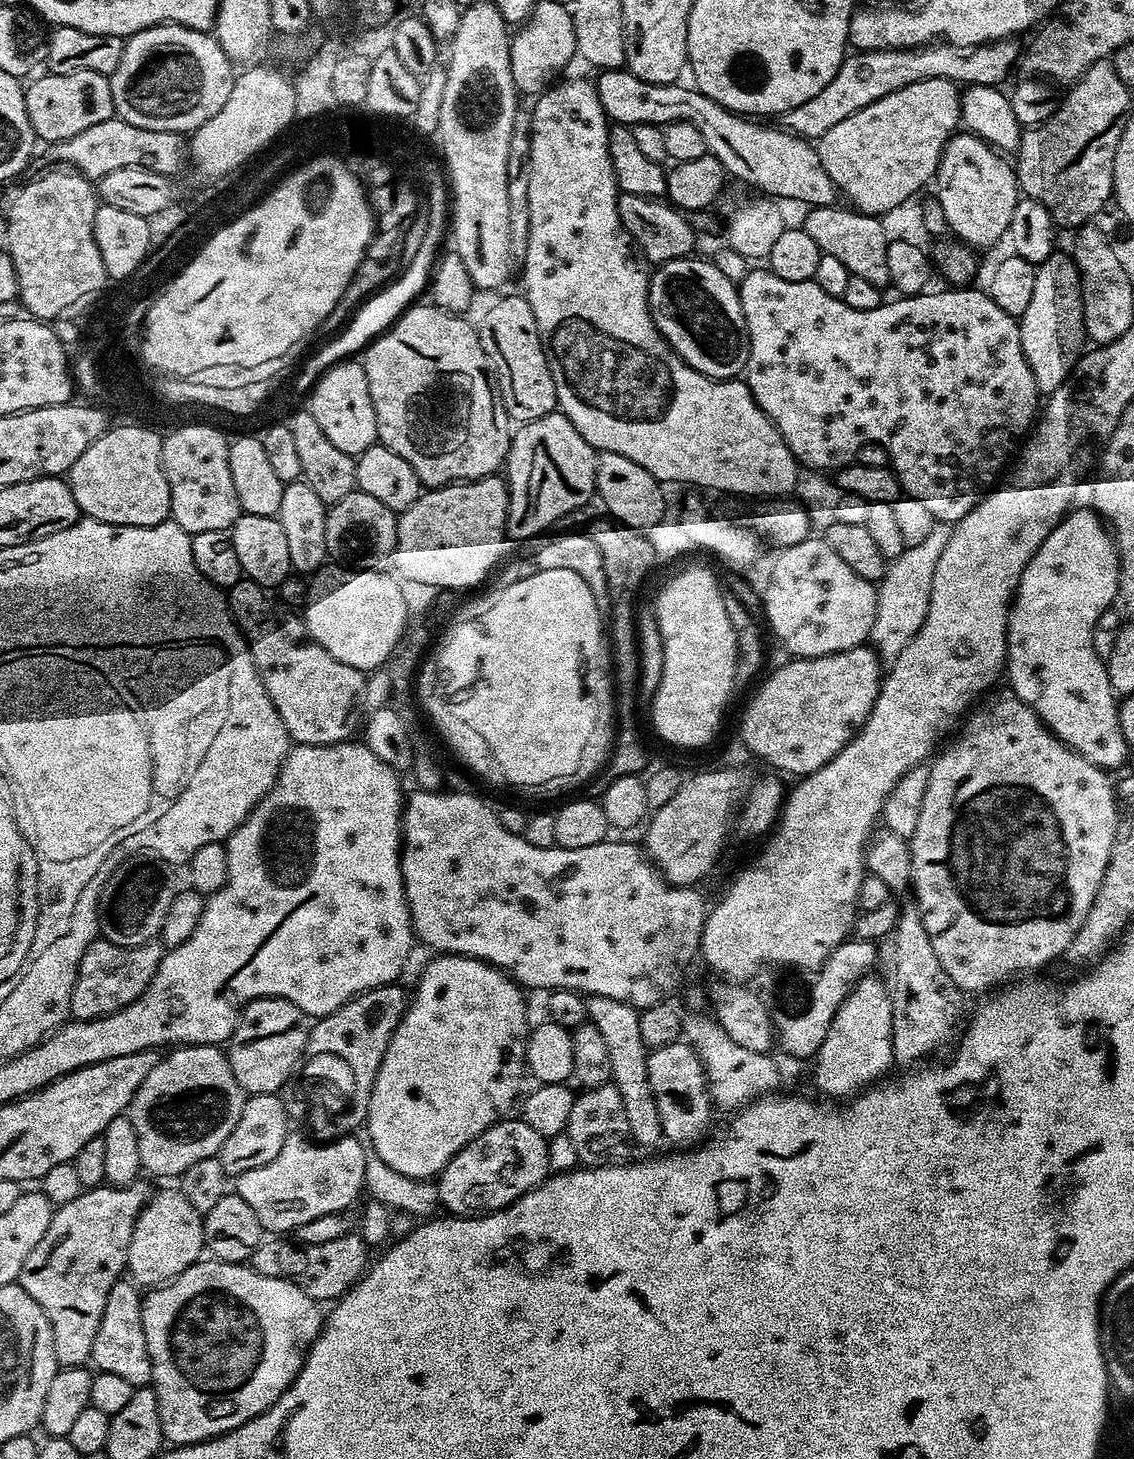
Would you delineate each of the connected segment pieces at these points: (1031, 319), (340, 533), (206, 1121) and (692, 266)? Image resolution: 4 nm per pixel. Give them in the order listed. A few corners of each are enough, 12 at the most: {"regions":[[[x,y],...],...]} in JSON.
{"regions":[[[1057,250],[1018,318],[1041,393],[1086,348],[1080,271]],[[359,490],[331,505],[326,550],[353,568],[396,554],[397,513]],[[223,1047],[171,1049],[130,1105],[140,1167],[219,1153],[246,1093]],[[711,259],[651,273],[656,329],[691,368],[748,367],[734,281]]]}

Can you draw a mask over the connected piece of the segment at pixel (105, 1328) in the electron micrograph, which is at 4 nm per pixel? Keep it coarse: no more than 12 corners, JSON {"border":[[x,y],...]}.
{"border":[[117,1280],[91,1363],[133,1389],[152,1383],[142,1292]]}

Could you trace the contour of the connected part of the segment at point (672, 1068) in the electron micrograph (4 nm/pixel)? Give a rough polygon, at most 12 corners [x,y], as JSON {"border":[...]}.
{"border":[[692,1045],[651,1049],[663,1139],[709,1135],[714,1105]]}

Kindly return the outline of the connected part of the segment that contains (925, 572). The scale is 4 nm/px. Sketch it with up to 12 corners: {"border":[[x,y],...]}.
{"border":[[938,522],[889,563],[876,590],[871,647],[891,666],[926,622]]}

